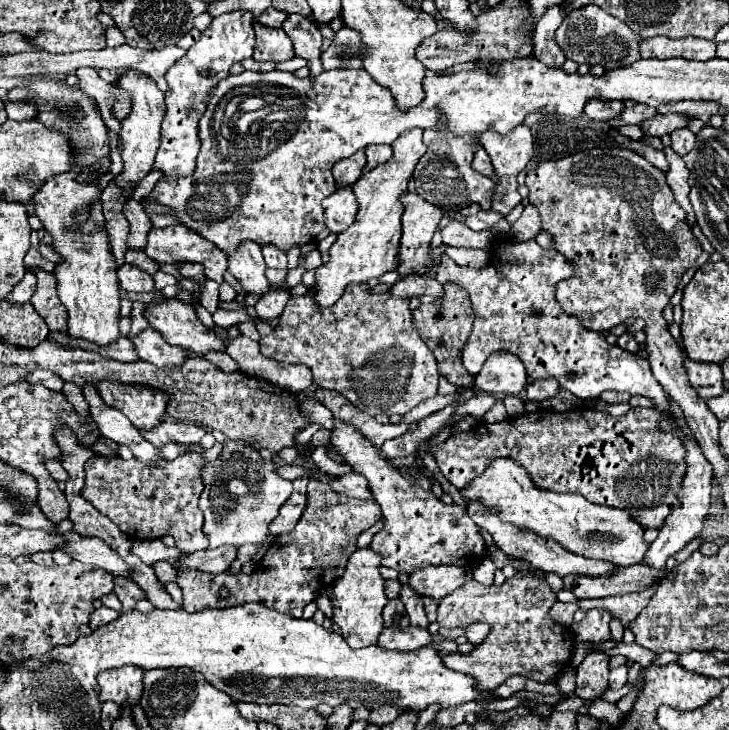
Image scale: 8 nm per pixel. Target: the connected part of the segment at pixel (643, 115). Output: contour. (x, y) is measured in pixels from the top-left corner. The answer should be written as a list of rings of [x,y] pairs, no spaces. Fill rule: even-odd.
[[[636,104],[636,106],[630,106],[630,108],[624,108],[620,116],[612,118],[610,122],[606,122],[610,128],[620,128],[620,126],[626,126],[626,124],[642,124],[648,116],[656,114],[656,108],[652,106],[644,106],[644,104]]]

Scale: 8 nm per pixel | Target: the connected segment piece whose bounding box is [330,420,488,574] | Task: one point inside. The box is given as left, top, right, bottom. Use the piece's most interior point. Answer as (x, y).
(419, 530)

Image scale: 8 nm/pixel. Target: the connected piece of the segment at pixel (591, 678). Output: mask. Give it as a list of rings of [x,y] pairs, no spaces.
[[[602,652],[588,654],[576,668],[576,690],[574,694],[590,706],[608,690],[608,656]]]

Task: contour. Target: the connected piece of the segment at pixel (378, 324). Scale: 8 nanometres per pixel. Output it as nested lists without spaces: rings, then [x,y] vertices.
[[[352,284],[336,302],[336,306],[320,308],[314,302],[312,290],[304,296],[288,300],[278,326],[270,336],[260,340],[260,352],[272,360],[284,360],[292,364],[304,364],[312,370],[314,384],[326,390],[334,390],[346,396],[358,410],[378,414],[406,414],[424,398],[432,398],[438,388],[438,366],[432,350],[424,344],[418,330],[414,330],[412,310],[408,298],[396,298],[392,294],[374,294],[368,284]]]

